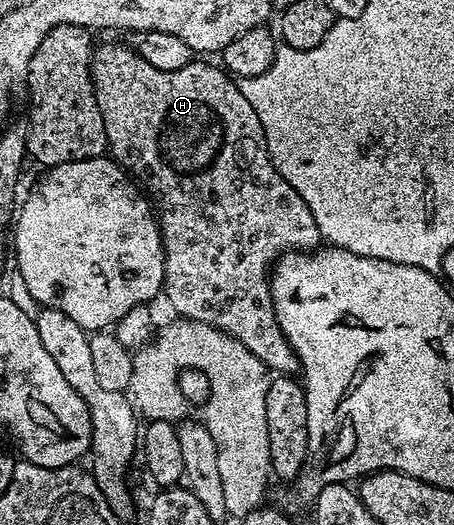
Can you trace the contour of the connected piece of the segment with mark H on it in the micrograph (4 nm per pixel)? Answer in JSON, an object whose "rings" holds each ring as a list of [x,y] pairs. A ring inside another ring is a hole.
{"rings":[[[99,44],[94,50],[90,63],[90,78],[94,84],[96,103],[104,119],[108,153],[145,190],[152,202],[152,208],[158,219],[158,229],[162,233],[162,250],[166,268],[164,297],[170,300],[171,307],[178,312],[175,314],[188,321],[202,321],[206,325],[216,327],[222,333],[227,333],[232,339],[244,343],[244,347],[248,347],[248,351],[252,351],[256,359],[266,364],[271,374],[294,375],[300,369],[298,357],[276,323],[274,300],[270,294],[270,275],[274,262],[282,254],[319,248],[320,234],[316,227],[316,219],[312,219],[312,211],[308,211],[308,203],[304,203],[304,199],[296,195],[296,191],[282,178],[280,171],[272,163],[264,127],[260,127],[260,118],[256,116],[256,111],[252,111],[252,103],[248,103],[248,99],[244,99],[244,95],[239,91],[238,81],[228,75],[225,68],[217,64],[216,66],[205,65],[202,61],[205,60],[191,60],[190,64],[180,67],[180,71],[160,71],[160,67],[152,67],[152,63],[143,59],[131,46],[129,49],[126,45],[101,46]]]}

